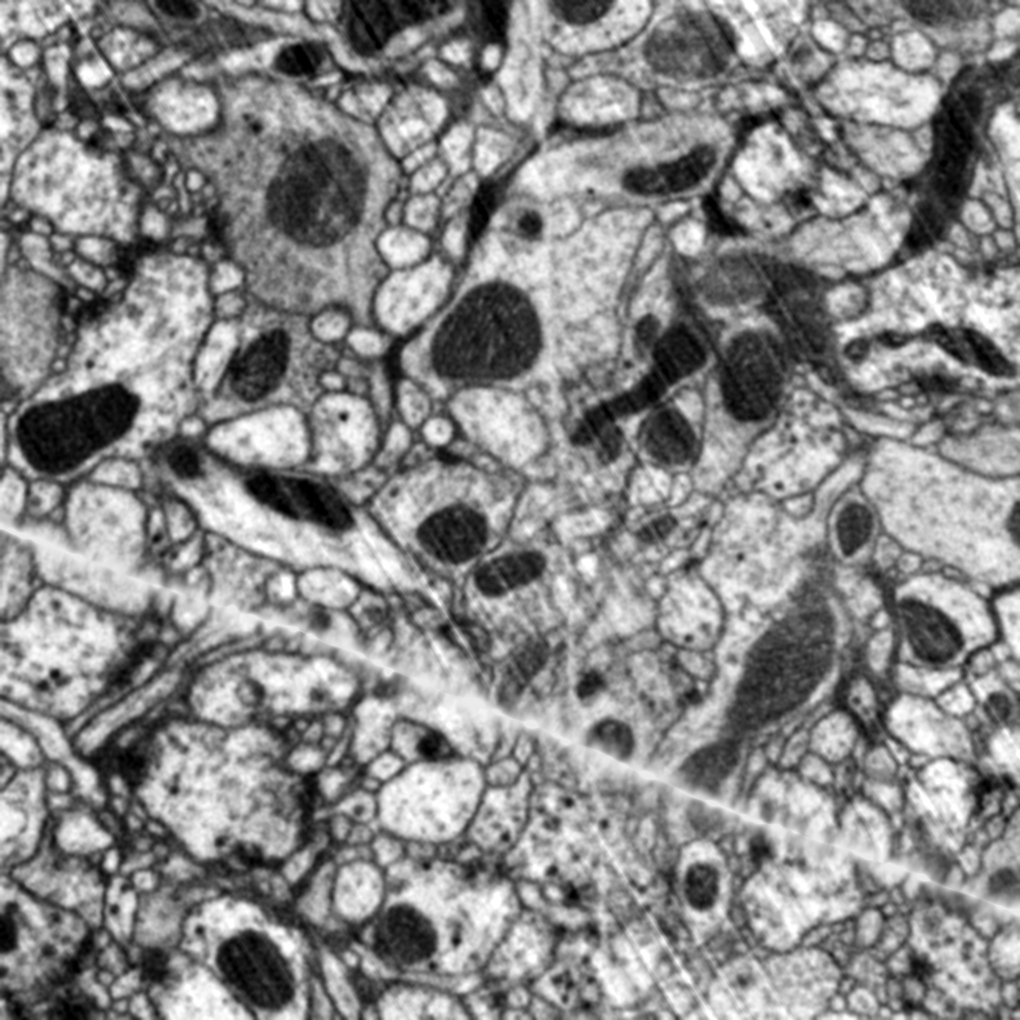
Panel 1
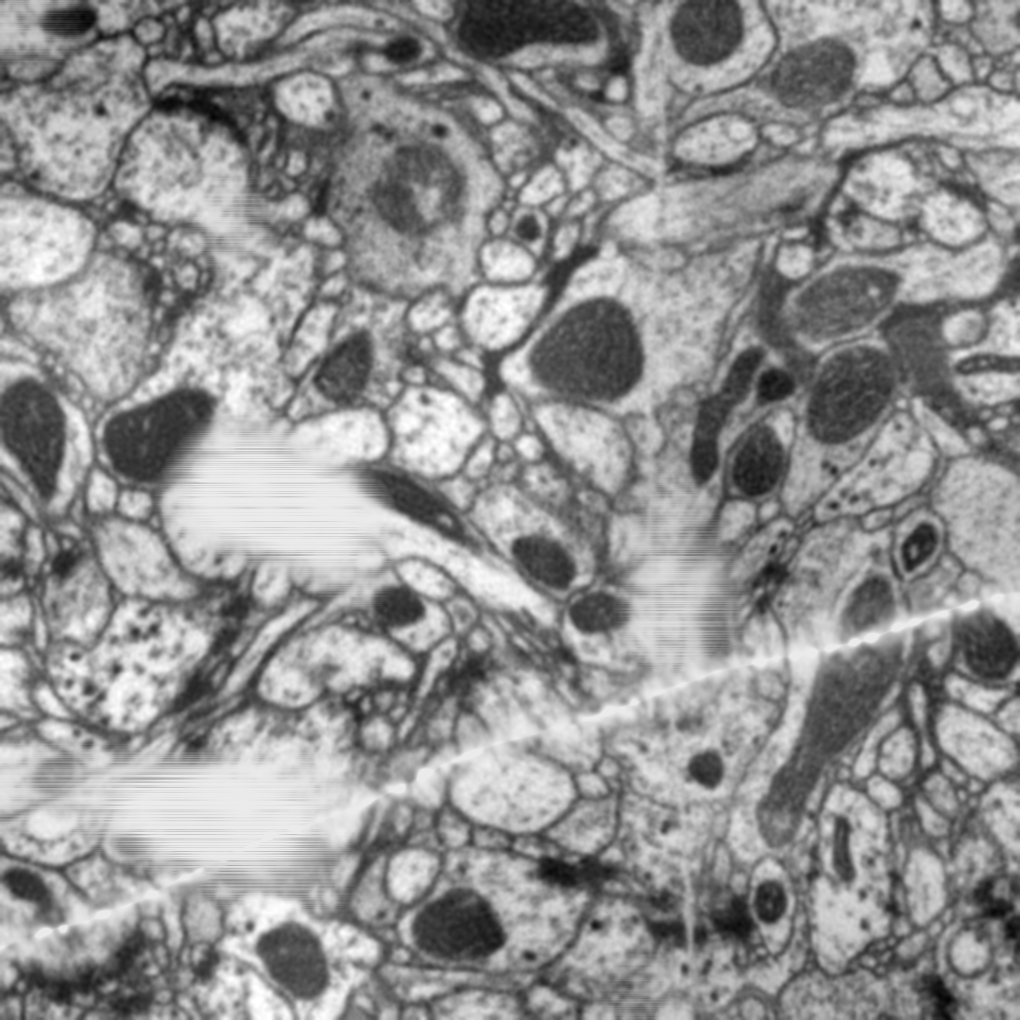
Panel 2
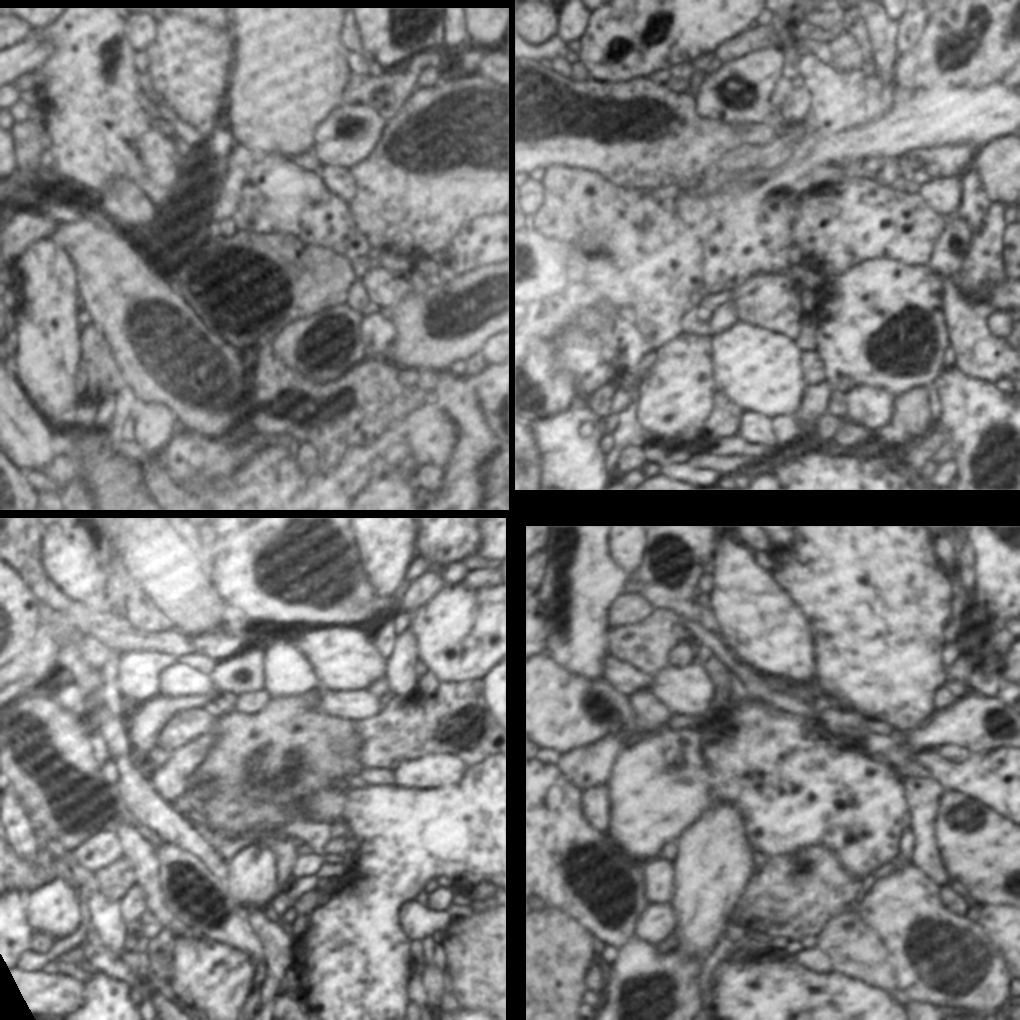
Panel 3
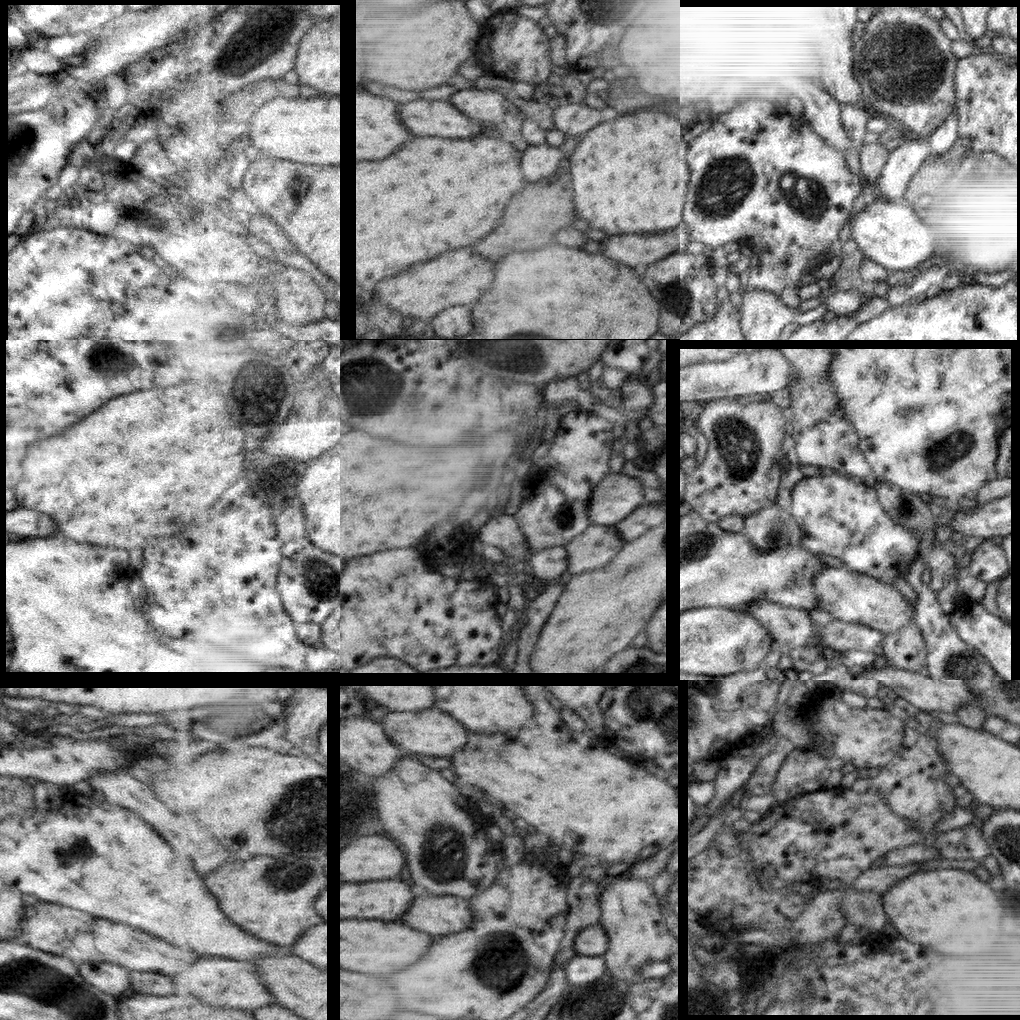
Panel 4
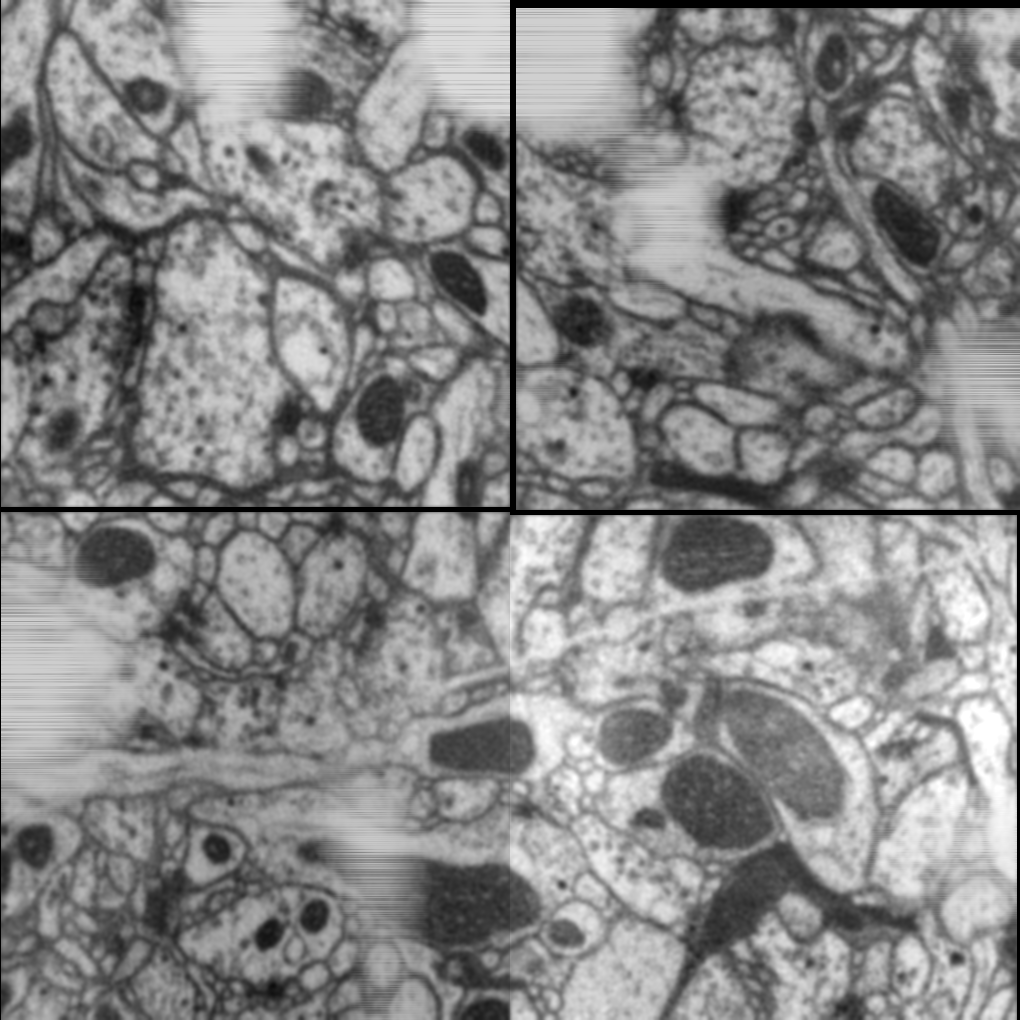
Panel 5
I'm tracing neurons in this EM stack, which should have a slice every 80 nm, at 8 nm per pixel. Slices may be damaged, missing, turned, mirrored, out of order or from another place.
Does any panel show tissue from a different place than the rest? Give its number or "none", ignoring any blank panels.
4

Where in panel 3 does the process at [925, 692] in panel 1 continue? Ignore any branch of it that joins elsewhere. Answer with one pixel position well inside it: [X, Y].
[455, 34]

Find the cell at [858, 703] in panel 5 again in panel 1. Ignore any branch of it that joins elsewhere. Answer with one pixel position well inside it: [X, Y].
[688, 237]

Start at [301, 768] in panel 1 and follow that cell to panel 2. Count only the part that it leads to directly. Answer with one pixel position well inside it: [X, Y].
[375, 732]

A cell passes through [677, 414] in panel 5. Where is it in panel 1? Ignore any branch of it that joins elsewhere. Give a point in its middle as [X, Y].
[405, 299]

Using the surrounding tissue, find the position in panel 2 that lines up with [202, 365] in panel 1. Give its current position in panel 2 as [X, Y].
[287, 359]

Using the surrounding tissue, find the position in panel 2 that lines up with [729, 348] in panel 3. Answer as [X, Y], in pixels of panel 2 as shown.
[560, 779]

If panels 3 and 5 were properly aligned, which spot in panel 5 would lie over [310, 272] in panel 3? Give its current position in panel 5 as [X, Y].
[635, 807]

